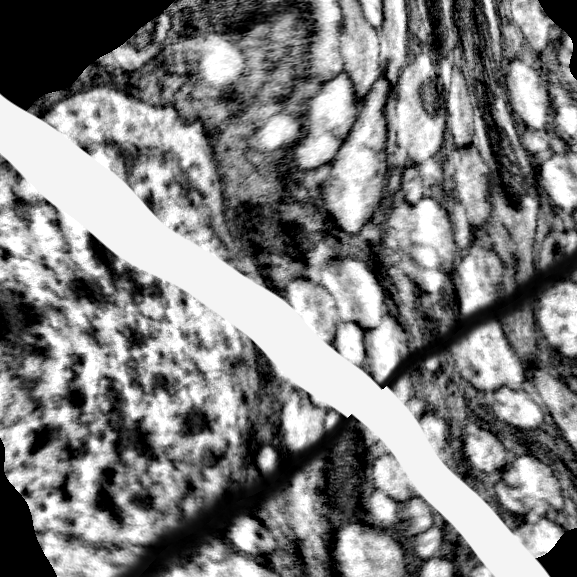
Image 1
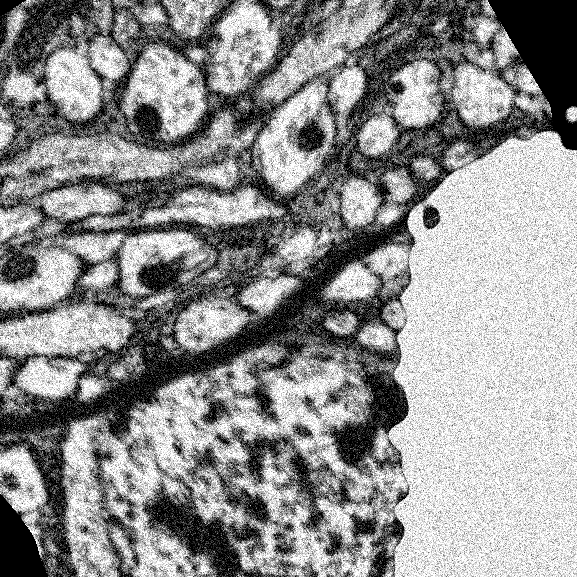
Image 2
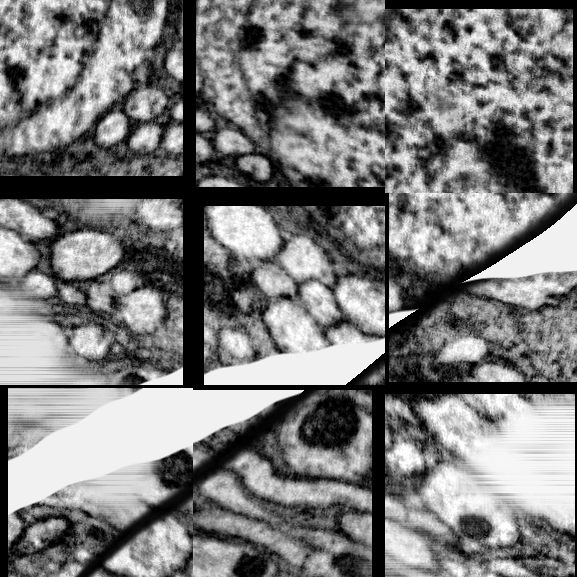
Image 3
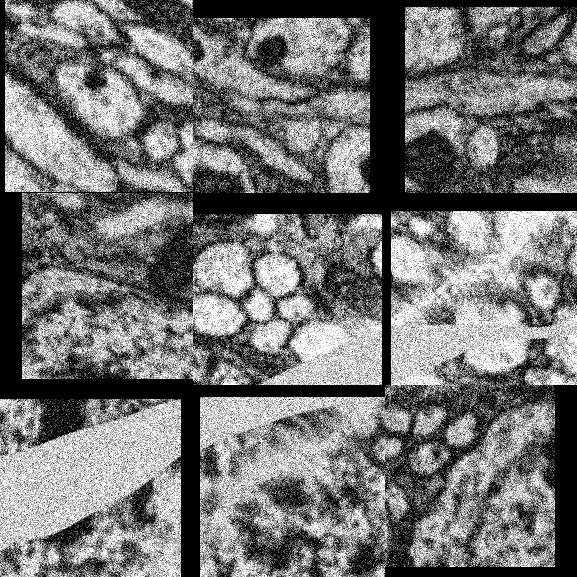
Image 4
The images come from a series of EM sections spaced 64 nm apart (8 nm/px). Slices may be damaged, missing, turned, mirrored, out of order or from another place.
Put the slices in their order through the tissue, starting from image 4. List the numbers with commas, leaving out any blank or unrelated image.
4, 3, 2, 1

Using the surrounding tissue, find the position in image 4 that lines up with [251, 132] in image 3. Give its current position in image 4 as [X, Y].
[362, 461]

